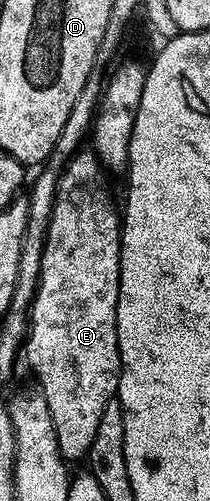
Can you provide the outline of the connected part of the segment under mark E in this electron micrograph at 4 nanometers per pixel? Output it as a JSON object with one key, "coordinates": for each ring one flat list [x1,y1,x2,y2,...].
{"coordinates":[[79,152,65,163,64,173,58,179,58,191,54,197,54,211,48,224,46,233,46,243,42,253,42,263,40,264,40,280,38,281,38,291,34,297,34,302,28,311,28,333,24,343,24,362,34,369,34,374,38,377,40,392,46,397,48,412,52,412,52,421,60,424,60,445,62,456,67,463,74,464,87,457,92,448,92,439,96,436,94,423,104,416,104,408,117,395,118,381,122,375,122,357,118,351,118,325,116,324,116,312,118,311,118,289,120,288,120,256,122,255,122,223,120,221,120,210,114,207,114,202,110,199,110,190,106,187,104,167,98,160,97,154,93,152]]}

